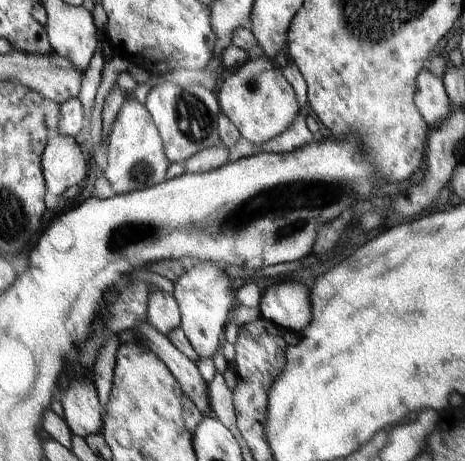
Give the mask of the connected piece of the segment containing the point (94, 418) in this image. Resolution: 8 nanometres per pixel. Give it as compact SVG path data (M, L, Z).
M91 378L71 380L69 388L56 399L62 402L64 421L73 435L85 438L102 431L103 410Z

